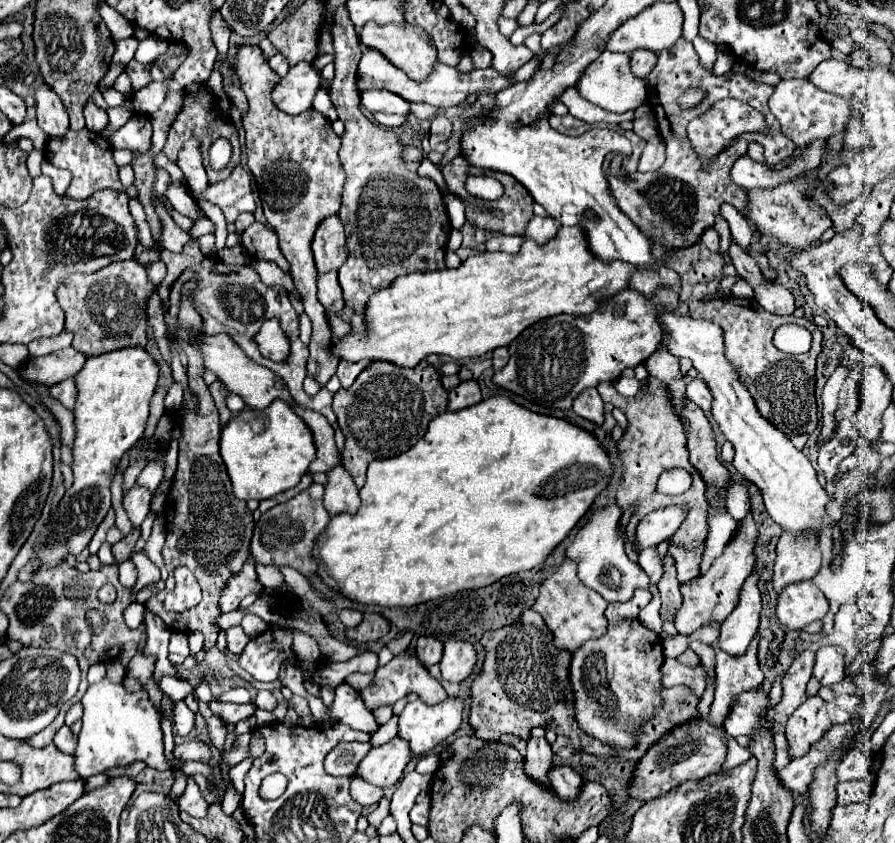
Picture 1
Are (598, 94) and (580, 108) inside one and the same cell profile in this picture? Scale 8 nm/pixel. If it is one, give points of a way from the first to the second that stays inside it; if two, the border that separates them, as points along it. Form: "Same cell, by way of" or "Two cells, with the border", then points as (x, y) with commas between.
Two cells, with the border (576, 88), (583, 98), (609, 112), (624, 114), (625, 112), (633, 111)

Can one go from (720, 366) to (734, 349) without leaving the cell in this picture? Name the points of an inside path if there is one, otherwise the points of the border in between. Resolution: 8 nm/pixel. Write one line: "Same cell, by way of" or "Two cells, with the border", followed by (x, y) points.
Two cells, with the border (691, 317), (710, 320), (723, 329), (725, 356), (731, 361), (733, 368), (740, 374), (739, 378), (744, 382), (751, 396), (753, 396), (757, 407)

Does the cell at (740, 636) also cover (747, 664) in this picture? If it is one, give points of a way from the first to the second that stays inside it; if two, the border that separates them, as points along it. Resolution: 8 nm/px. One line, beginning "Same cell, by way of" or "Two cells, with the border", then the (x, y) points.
Two cells, with the border (718, 639), (721, 648), (725, 652), (731, 653), (733, 656), (742, 656), (751, 640), (755, 637), (755, 634), (758, 633)

